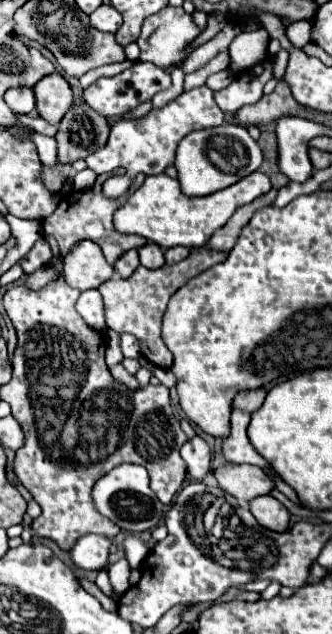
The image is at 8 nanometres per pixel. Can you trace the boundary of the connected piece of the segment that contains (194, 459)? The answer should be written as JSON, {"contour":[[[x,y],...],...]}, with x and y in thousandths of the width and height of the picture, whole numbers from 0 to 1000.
{"contour":[[[599,686],[569,692],[545,705],[545,721],[563,730],[569,749],[581,756],[593,756],[593,759],[605,759],[630,746],[630,740],[636,740],[636,708]]]}

